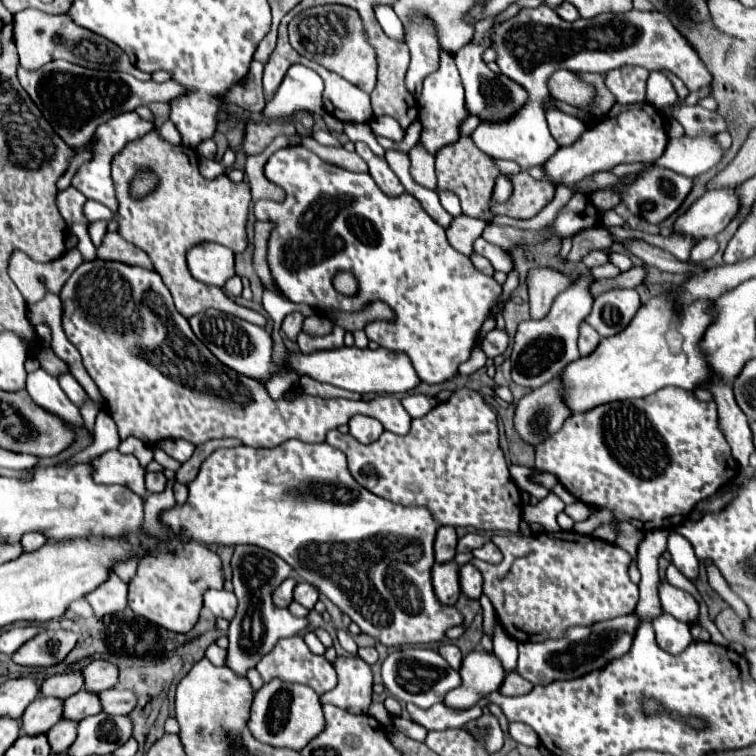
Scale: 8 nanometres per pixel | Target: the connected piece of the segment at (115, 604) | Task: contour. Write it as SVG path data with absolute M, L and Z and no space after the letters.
M109 571L107 581L89 595L85 595L85 599L89 601L97 617L119 613L127 609L127 583L123 583L113 571Z

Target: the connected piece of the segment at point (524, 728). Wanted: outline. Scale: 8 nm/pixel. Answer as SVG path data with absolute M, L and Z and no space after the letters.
M509 723L508 733L509 736L519 744L529 747L538 747L540 745L536 732L529 725L524 723Z

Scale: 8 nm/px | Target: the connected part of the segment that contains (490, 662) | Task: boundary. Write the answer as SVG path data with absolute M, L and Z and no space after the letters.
M483 649L465 655L459 673L463 679L461 687L453 689L443 699L449 709L471 709L471 705L477 705L487 693L497 691L505 679L501 663L493 653L485 653Z

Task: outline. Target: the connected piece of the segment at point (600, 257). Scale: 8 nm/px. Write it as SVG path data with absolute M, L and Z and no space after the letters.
M589 251L585 257L583 257L583 263L591 269L595 265L603 265L607 263L607 253L605 251Z

